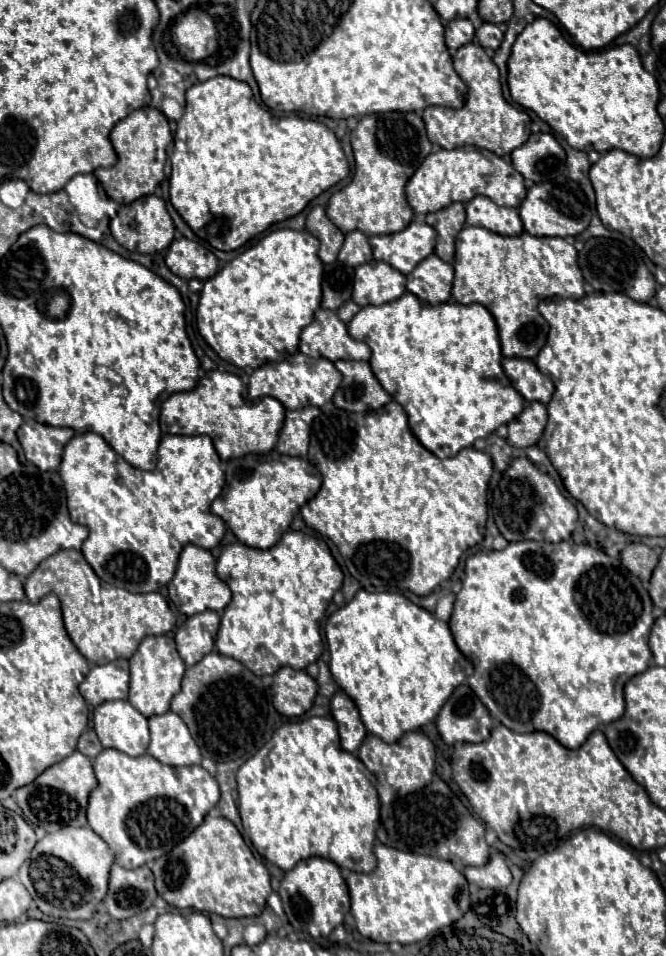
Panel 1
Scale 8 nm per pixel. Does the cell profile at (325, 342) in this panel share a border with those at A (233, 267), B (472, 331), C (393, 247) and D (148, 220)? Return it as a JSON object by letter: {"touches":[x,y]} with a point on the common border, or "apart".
{"A":{"touches":[304,327]},"B":{"touches":[359,341]},"C":"apart","D":"apart"}

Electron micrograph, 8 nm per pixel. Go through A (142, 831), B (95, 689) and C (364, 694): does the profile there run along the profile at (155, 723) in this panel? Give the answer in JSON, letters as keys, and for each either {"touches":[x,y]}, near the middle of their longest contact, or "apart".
{"A":{"touches":[169,765]},"B":"apart","C":"apart"}

